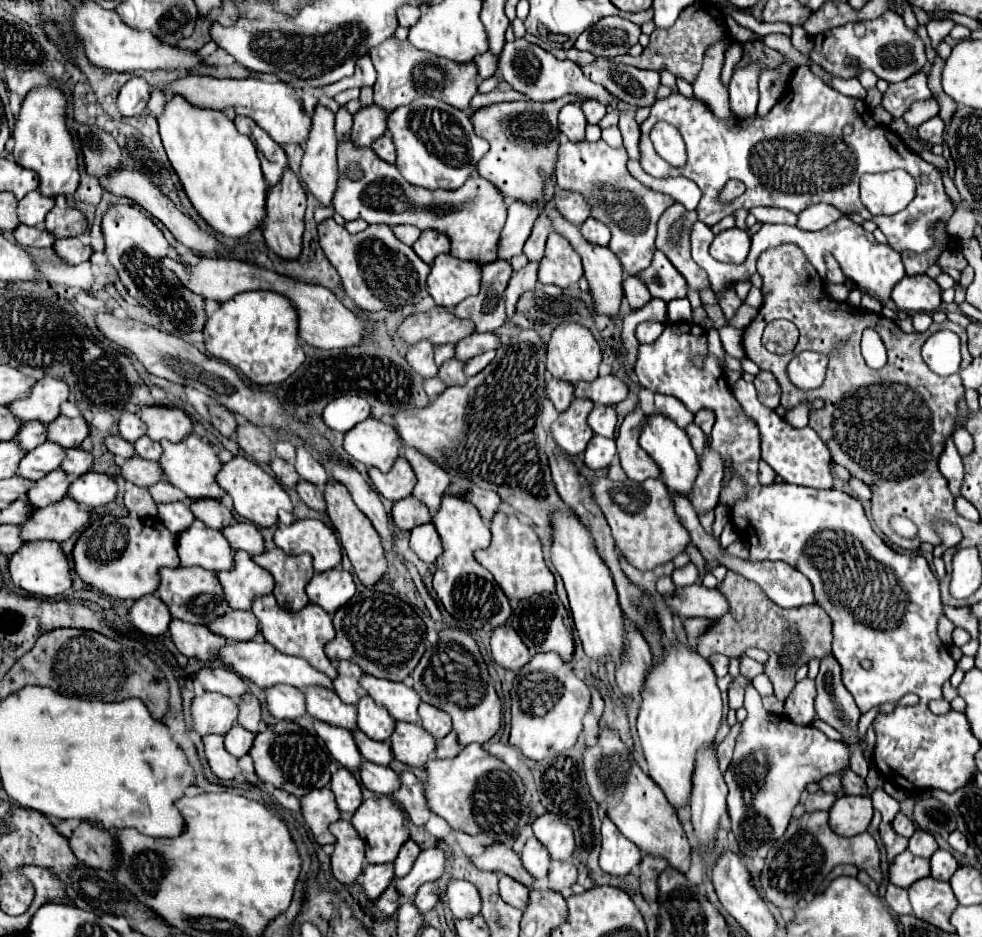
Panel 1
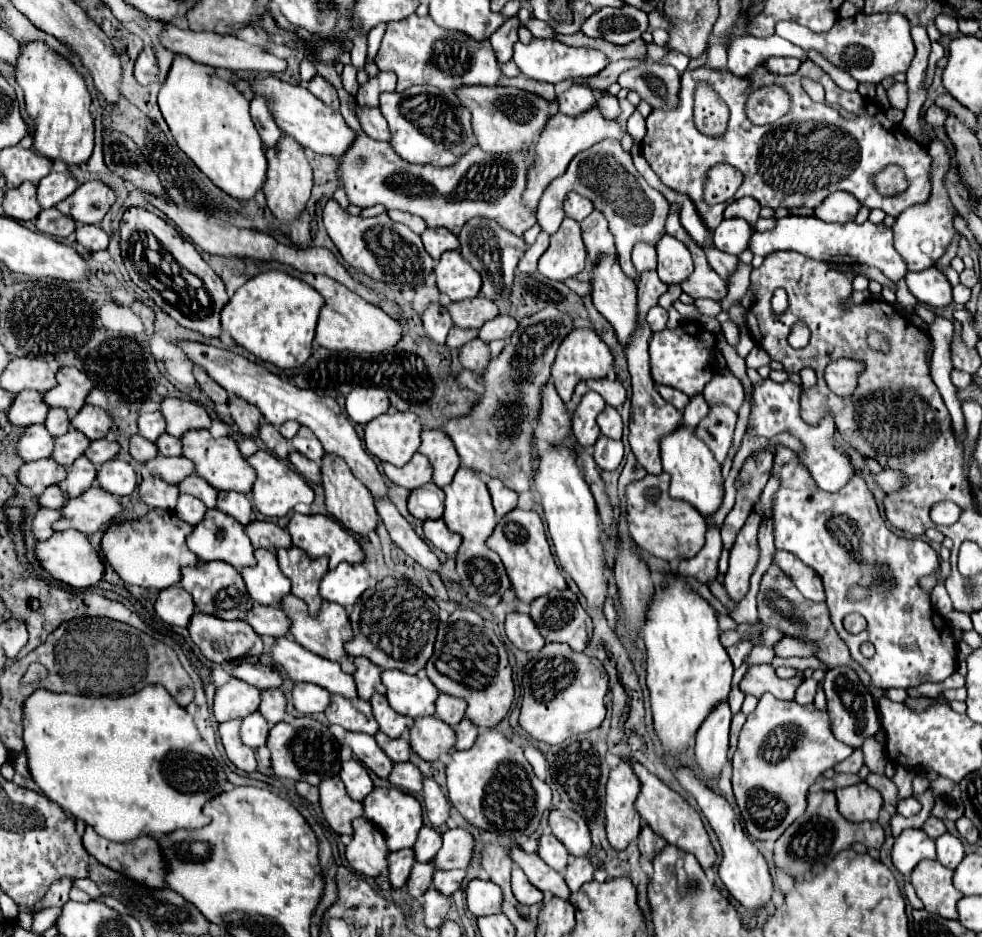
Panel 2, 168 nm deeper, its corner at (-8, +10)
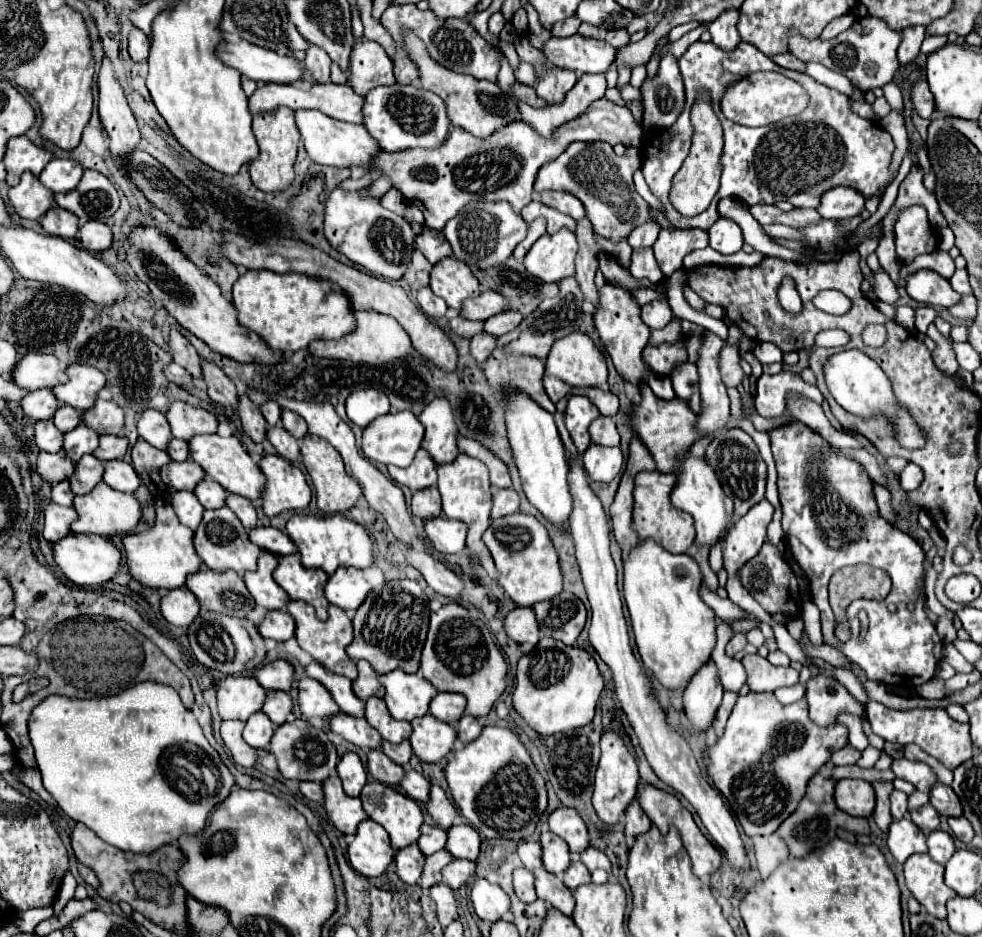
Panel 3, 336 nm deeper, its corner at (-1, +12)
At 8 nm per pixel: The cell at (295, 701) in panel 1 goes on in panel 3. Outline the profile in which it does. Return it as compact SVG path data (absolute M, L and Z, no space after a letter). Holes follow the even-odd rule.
M303 677L299 681L299 709L305 717L329 717L339 711L329 691L315 679Z

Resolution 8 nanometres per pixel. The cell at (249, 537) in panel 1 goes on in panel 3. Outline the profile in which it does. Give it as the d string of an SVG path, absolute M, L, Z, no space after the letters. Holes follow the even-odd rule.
M255 527L249 531L249 539L263 551L277 553L277 557L291 555L297 551L297 547L291 543L291 539L275 527Z

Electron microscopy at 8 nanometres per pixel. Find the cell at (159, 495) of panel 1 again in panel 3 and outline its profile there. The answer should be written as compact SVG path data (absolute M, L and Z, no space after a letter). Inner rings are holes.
M203 477L197 487L195 487L195 497L199 499L199 503L205 507L205 509L219 509L225 505L225 497L227 497L227 491L215 483L211 477Z

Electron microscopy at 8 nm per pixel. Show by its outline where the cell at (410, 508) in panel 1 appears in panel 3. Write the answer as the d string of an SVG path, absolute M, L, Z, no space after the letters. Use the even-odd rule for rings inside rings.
M437 487L419 489L411 499L411 513L421 519L435 519L441 515L441 495Z

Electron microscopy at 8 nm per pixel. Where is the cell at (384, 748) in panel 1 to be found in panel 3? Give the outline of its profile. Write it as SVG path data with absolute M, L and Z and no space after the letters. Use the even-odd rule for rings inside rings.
M407 739L403 743L387 743L387 741L383 741L381 743L381 751L387 753L399 765L407 765L409 763L409 757L413 755L411 745L409 745Z

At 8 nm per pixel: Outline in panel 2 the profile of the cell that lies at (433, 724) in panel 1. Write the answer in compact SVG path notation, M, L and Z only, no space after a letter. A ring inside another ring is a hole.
M440 693L436 699L436 717L448 723L450 727L456 727L466 711L466 701L460 697L450 697L446 693Z

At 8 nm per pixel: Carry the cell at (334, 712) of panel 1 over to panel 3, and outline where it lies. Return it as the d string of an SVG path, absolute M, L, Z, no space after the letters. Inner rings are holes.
M343 711L329 717L329 729L361 749L375 749L381 743L381 735L367 723L367 719L353 717Z

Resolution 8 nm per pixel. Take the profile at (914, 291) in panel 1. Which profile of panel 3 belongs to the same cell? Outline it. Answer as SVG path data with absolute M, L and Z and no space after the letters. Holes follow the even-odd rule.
M919 269L915 273L909 273L905 277L905 289L911 299L931 307L949 309L961 299L961 295L951 289L949 281L931 269Z

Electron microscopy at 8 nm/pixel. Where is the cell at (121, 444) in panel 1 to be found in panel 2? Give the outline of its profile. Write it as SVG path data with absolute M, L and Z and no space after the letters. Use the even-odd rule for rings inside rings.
M134 435L130 439L130 455L138 461L138 463L146 463L150 459L154 459L158 455L158 447L150 441L146 441L142 435Z

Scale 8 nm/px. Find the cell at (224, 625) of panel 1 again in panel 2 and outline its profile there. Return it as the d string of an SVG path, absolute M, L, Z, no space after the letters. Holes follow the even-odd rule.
M254 605L248 613L248 625L258 635L270 635L270 637L286 637L290 631L290 619L280 607L262 607Z

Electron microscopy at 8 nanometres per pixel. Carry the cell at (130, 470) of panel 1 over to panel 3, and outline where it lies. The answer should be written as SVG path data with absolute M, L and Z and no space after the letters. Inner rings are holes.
M187 459L183 463L167 463L159 469L159 475L163 479L165 485L175 487L177 491L193 491L195 485L199 483L199 479L203 479L203 469L193 461Z

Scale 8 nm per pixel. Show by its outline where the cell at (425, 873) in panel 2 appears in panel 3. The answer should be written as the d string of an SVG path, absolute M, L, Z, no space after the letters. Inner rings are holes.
M439 851L431 857L425 859L425 865L423 865L423 873L421 873L421 879L417 881L421 889L429 889L433 885L437 885L441 881L441 867L445 867L447 863L451 861L451 855L447 851Z

